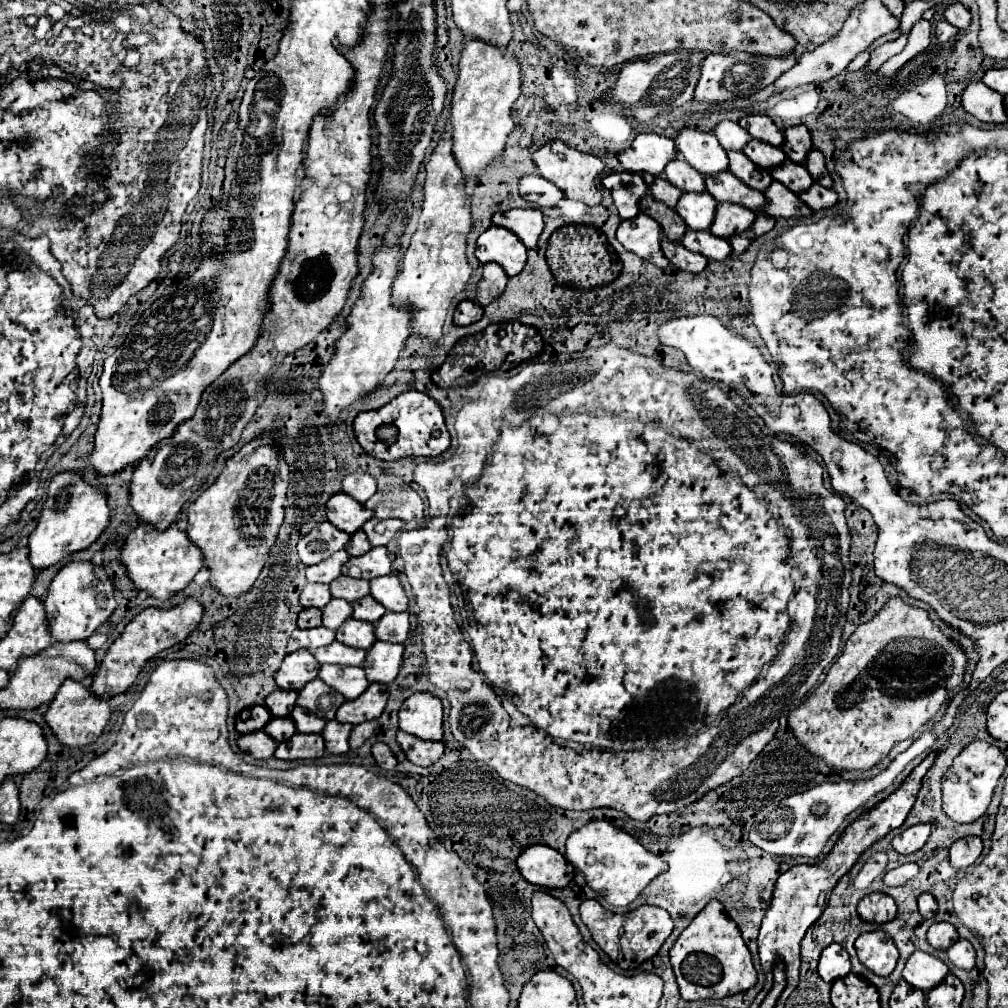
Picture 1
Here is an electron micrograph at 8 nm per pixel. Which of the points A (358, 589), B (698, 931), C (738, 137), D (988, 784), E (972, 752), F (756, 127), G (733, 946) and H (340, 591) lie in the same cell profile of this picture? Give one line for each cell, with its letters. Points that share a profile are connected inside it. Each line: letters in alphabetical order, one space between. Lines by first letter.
A H
B G
C
D E
F

